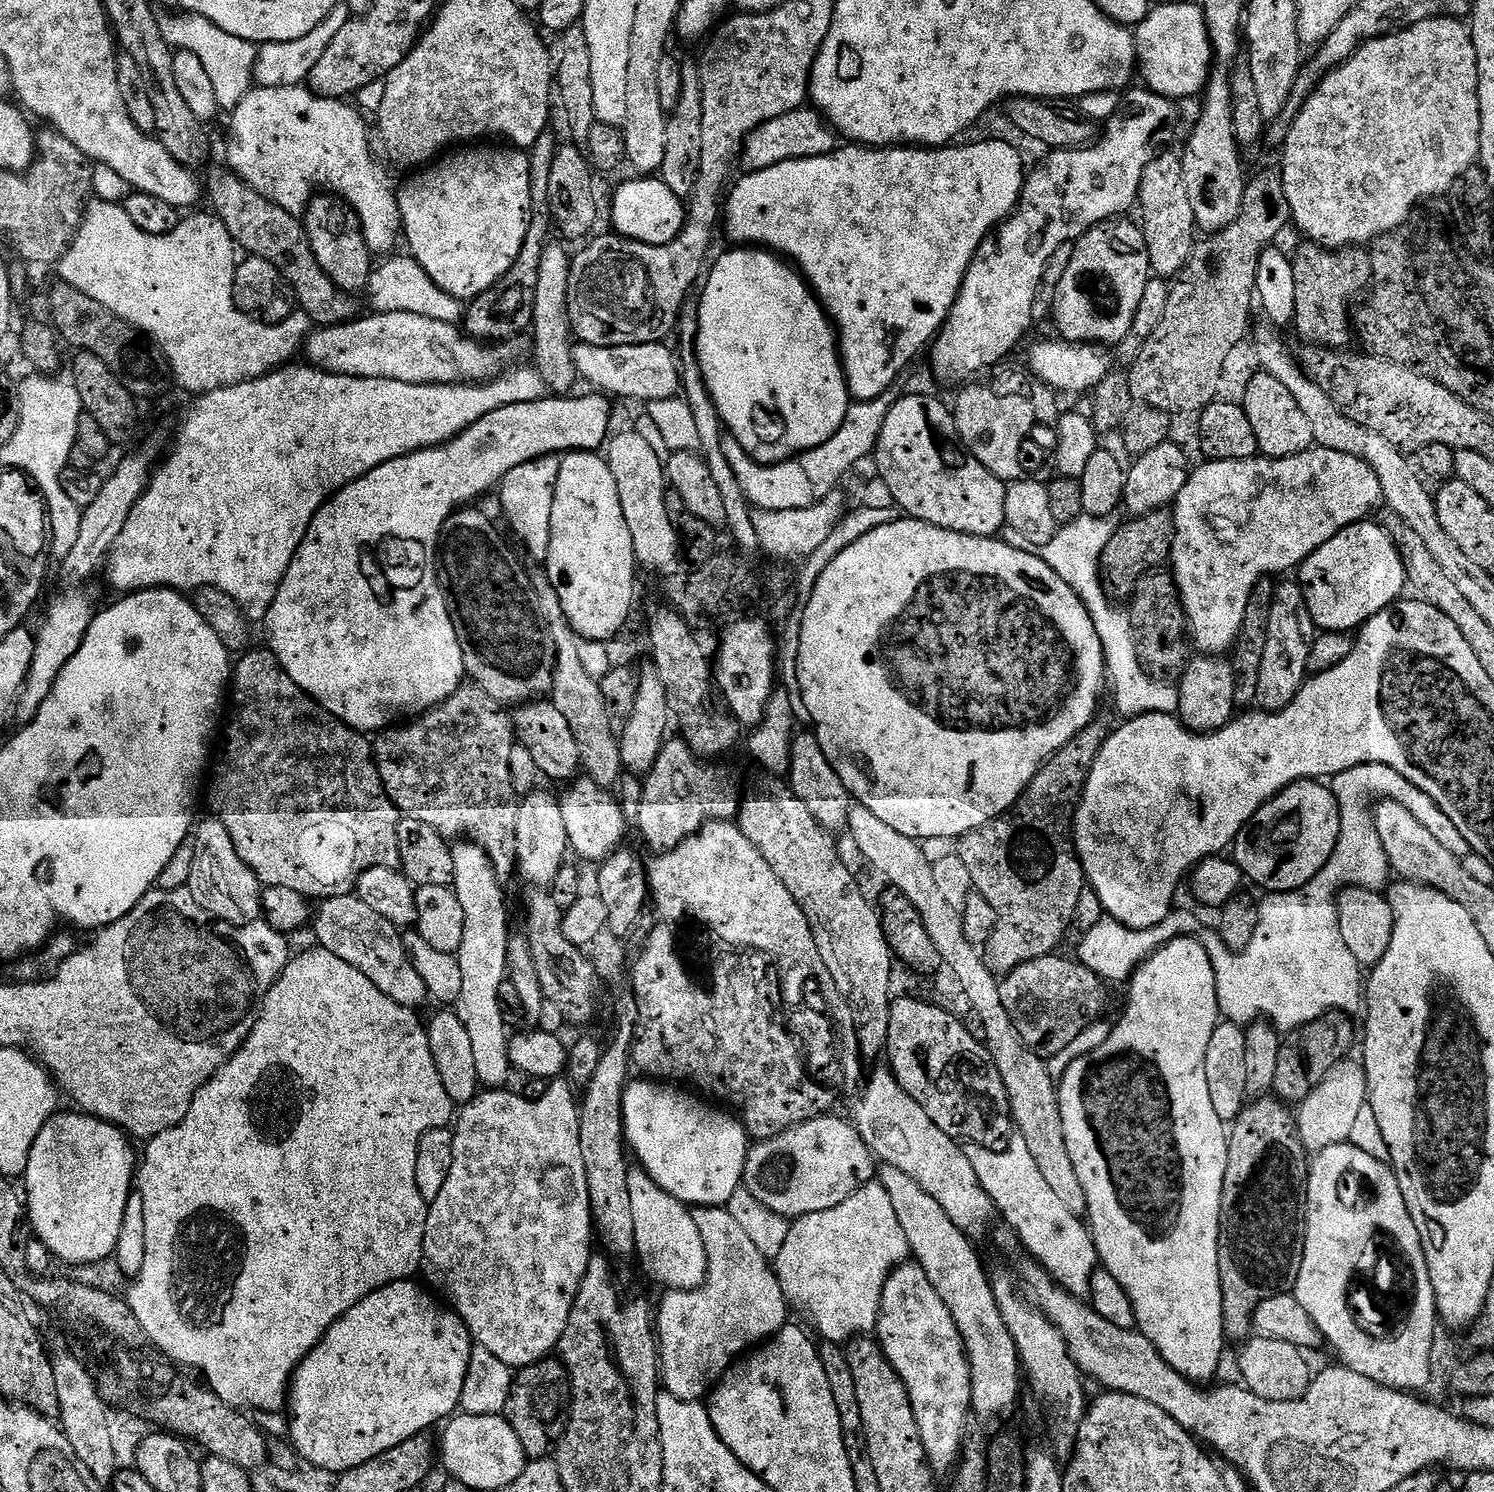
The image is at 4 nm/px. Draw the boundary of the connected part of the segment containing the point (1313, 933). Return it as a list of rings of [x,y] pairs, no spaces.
[[[1359,764],[1331,777],[1330,787],[1340,811],[1340,833],[1326,866],[1322,866],[1306,886],[1293,892],[1274,892],[1259,901],[1258,930],[1254,930],[1254,938],[1250,938],[1250,946],[1246,946],[1244,952],[1230,951],[1218,934],[1203,937],[1202,943],[1216,975],[1220,1014],[1227,1023],[1247,1026],[1263,1018],[1287,1034],[1293,1028],[1322,1018],[1327,1012],[1352,1010],[1348,1008],[1359,1004],[1361,1007],[1362,965],[1346,950],[1346,942],[1342,942],[1336,901],[1345,888],[1375,889],[1376,880],[1384,885],[1389,883],[1386,850],[1382,850],[1374,819],[1377,798],[1406,806],[1446,850],[1461,858],[1469,855],[1466,838],[1458,834],[1458,826],[1442,814],[1434,798],[1422,794],[1418,786],[1402,778],[1402,774],[1390,766]]]

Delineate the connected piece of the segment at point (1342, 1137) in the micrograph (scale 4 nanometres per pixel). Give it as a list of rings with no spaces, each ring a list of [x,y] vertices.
[[[1349,1058],[1335,1064],[1322,1082],[1307,1098],[1300,1101],[1295,1113],[1296,1134],[1305,1153],[1315,1154],[1335,1144],[1348,1142],[1350,1130],[1362,1106],[1368,1102],[1368,1079],[1363,1063]]]

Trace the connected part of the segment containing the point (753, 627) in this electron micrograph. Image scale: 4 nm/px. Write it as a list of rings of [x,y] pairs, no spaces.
[[[744,618],[733,619],[723,629],[725,632],[724,637],[720,640],[720,653],[714,656],[714,684],[719,691],[720,688],[724,691],[723,703],[740,725],[745,729],[755,730],[764,720],[768,700],[777,687],[778,640],[777,637],[775,640],[768,633],[768,628],[762,621],[740,619]]]

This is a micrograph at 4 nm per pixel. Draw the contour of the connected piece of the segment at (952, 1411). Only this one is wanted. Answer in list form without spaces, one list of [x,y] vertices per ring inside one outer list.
[[[905,1262],[888,1276],[874,1336],[906,1386],[929,1466],[937,1474],[951,1473],[960,1459],[960,1447],[969,1427],[972,1379],[962,1334],[958,1334],[946,1302],[938,1298],[920,1264]]]

